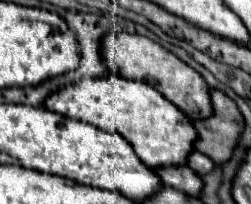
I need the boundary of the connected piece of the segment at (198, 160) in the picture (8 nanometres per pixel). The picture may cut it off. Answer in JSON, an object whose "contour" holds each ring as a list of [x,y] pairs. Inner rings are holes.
{"contour":[[[197,150],[189,154],[187,164],[189,164],[189,168],[191,168],[191,170],[199,172],[201,176],[203,176],[203,174],[209,174],[209,172],[215,168],[215,162],[213,162],[213,160],[209,160],[209,156],[205,156],[205,154],[197,152]]]}

